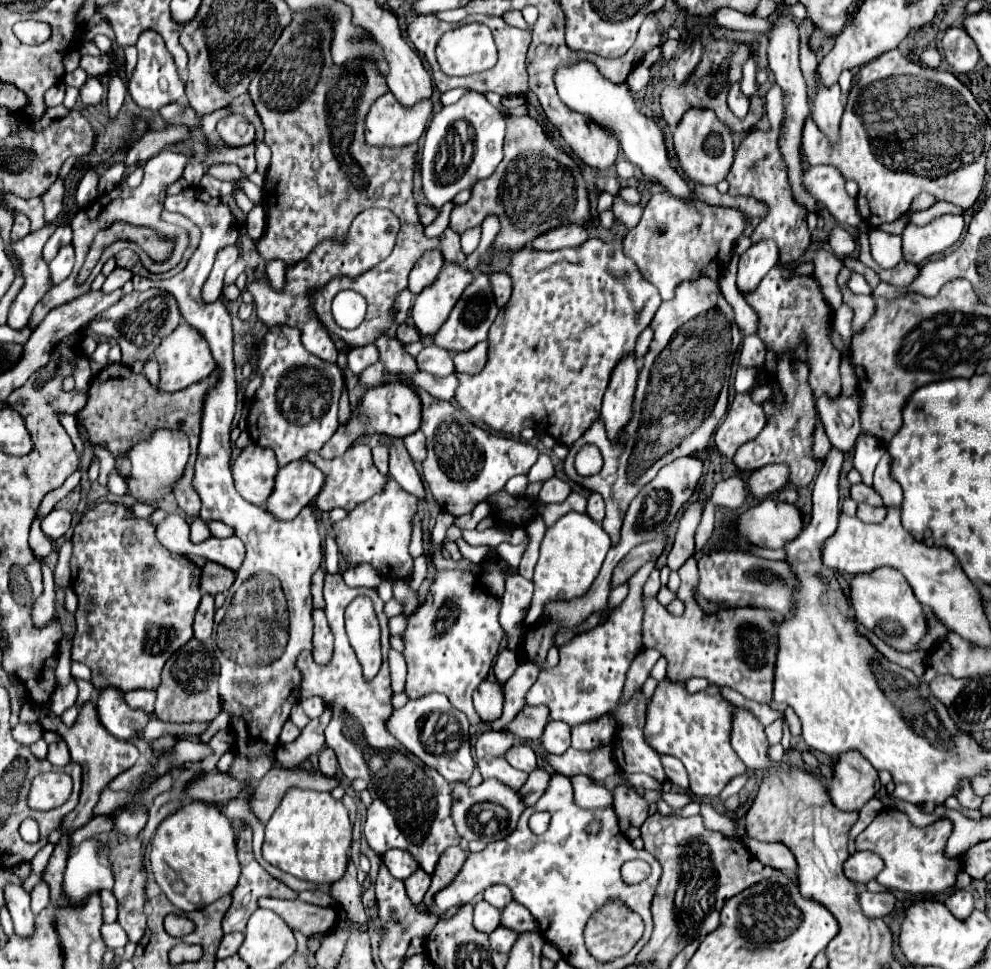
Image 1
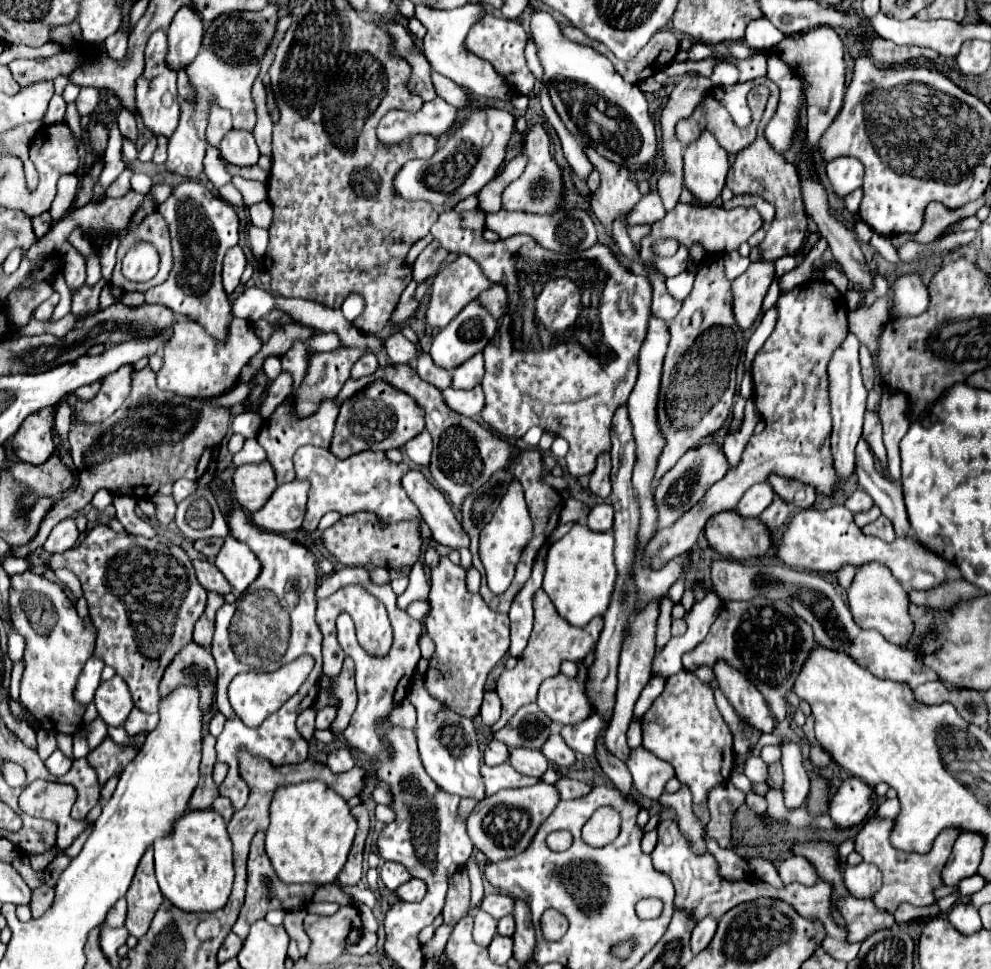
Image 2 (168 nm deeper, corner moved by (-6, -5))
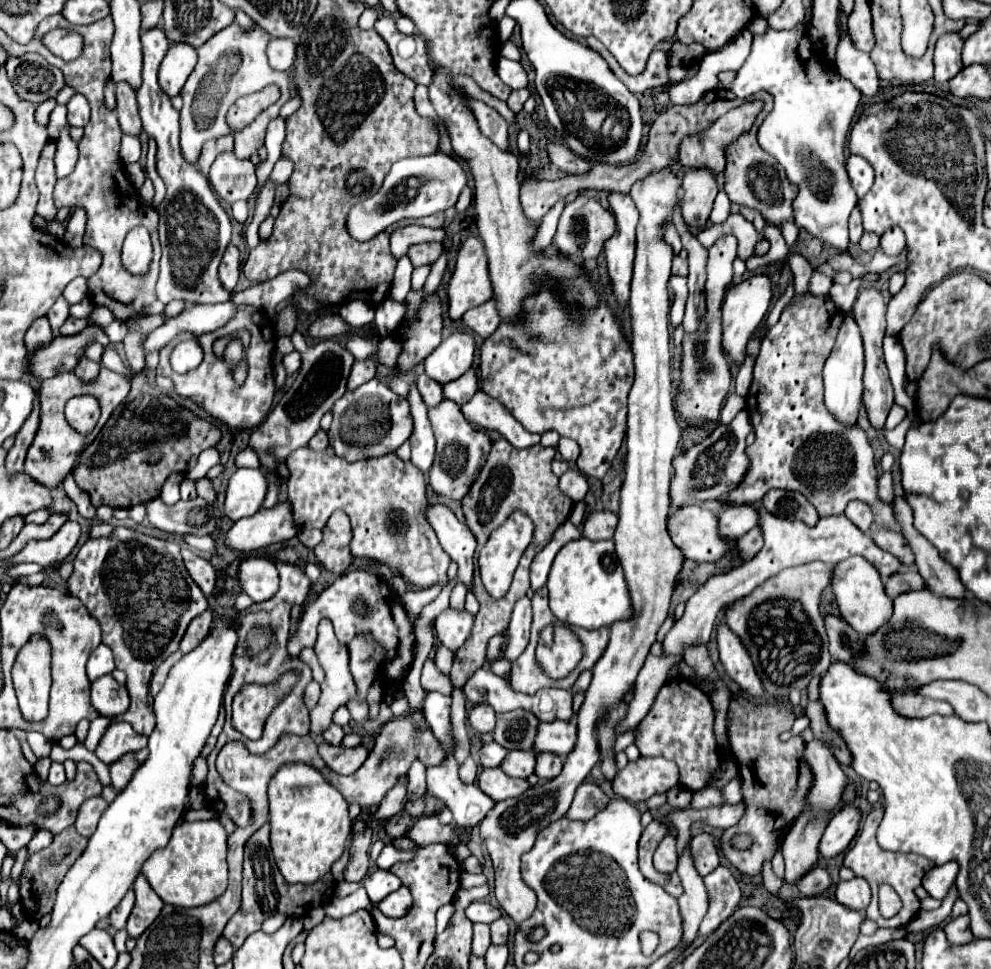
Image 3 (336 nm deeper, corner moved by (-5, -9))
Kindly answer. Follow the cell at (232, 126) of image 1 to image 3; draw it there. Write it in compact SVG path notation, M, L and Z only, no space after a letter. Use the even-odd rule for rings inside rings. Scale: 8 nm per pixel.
M221 153L207 175L217 195L229 205L249 199L257 185L255 165L251 161L237 159L233 153Z

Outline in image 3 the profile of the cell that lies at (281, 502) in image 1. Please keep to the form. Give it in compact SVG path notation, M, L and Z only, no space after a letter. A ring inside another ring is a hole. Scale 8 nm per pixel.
M289 503L271 509L259 509L255 515L239 519L225 535L225 547L231 551L255 551L271 543L287 541L297 535Z

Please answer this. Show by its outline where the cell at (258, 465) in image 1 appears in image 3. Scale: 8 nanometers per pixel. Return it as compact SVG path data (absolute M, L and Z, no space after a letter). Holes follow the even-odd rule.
M237 469L227 485L225 515L231 521L251 517L261 509L267 493L267 479L261 469Z

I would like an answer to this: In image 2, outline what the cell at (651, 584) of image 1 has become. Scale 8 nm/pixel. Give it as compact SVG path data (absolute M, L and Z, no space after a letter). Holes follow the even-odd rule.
M648 603L648 607L644 607L642 613L632 619L630 629L628 629L628 635L624 637L624 643L622 643L620 667L618 667L616 705L614 705L612 723L610 723L608 731L606 731L606 737L604 737L604 747L614 757L618 757L620 761L626 761L628 755L630 755L630 747L626 745L626 731L628 731L628 725L632 721L634 703L636 703L640 691L650 681L650 663L652 663L652 657L656 653L656 621L658 621L658 615L660 615L660 605L658 603Z

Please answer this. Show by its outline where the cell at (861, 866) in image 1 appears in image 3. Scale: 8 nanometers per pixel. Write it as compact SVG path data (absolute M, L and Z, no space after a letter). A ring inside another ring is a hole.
M855 877L851 881L839 881L835 891L837 903L841 903L847 909L853 911L865 911L871 901L871 889L869 883L861 877Z

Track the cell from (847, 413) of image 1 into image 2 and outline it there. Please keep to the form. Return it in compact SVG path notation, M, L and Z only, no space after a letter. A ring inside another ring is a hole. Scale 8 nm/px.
M864 437L858 441L858 451L856 451L856 479L858 485L874 499L874 503L880 507L880 511L892 519L896 535L906 535L910 531L904 499L902 499L902 489L894 487L890 481L886 481L876 469L874 469L874 455L866 443Z

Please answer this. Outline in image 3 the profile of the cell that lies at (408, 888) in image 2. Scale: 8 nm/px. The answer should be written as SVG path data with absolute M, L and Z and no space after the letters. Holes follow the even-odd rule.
M399 887L397 891L393 891L391 895L387 895L377 907L379 911L383 911L387 917L403 917L409 907L413 903L413 897L411 897L411 891L407 887Z

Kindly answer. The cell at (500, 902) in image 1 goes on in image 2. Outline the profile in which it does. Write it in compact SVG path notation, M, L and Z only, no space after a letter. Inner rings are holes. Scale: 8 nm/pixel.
M494 893L494 895L488 895L482 899L482 905L480 905L486 913L490 913L494 919L502 919L506 915L512 913L512 907L514 907L514 899L510 895L502 895L502 893Z

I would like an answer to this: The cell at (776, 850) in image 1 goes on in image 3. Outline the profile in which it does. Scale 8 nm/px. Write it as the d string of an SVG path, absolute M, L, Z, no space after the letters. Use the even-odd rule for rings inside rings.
M815 867L813 871L809 871L803 879L799 879L797 889L805 895L805 897L815 897L815 895L823 895L827 889L831 887L831 877L823 867Z

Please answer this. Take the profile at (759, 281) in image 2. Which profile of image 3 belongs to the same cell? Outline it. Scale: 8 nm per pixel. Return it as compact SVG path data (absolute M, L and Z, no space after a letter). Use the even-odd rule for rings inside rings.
M755 275L727 291L723 307L721 307L721 321L723 321L723 341L721 343L723 343L727 359L735 363L737 367L743 365L747 341L753 335L753 331L763 323L769 303L771 303L771 281L765 275Z

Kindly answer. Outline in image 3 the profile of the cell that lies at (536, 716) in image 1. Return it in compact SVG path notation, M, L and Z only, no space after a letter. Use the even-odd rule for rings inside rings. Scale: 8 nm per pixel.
M523 709L497 713L497 727L493 731L493 739L509 751L511 749L531 751L537 733L537 723L539 723L537 717Z

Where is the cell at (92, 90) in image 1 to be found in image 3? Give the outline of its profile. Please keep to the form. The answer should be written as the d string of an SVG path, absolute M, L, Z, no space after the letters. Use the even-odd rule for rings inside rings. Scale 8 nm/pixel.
M79 93L67 103L67 123L71 127L85 127L89 123L89 103Z

